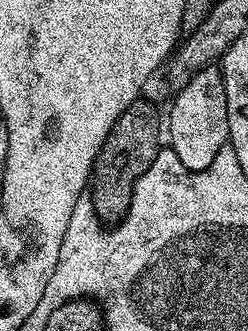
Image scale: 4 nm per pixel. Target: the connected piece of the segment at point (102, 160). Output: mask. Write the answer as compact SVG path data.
M141 97L130 105L114 121L114 129L106 137L102 149L92 166L92 178L90 180L90 198L92 208L98 218L108 225L115 225L123 219L130 209L130 201L134 193L134 185L146 169L156 159L156 154L162 150L162 115L156 112L152 103L147 103L147 98Z

